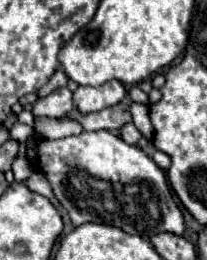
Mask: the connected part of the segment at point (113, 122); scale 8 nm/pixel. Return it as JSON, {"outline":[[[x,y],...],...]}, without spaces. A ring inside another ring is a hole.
{"outline":[[[121,102],[93,114],[81,114],[79,110],[73,110],[71,114],[67,114],[67,118],[79,120],[85,130],[117,130],[131,122],[131,112],[129,106]]]}

